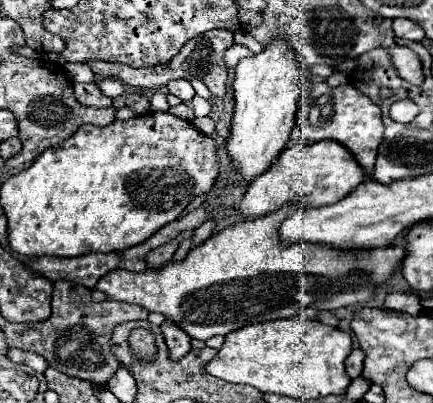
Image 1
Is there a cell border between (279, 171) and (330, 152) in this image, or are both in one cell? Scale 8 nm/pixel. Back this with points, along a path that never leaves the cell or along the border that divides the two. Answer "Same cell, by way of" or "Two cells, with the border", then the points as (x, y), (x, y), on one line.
Same cell, by way of (320, 157)

